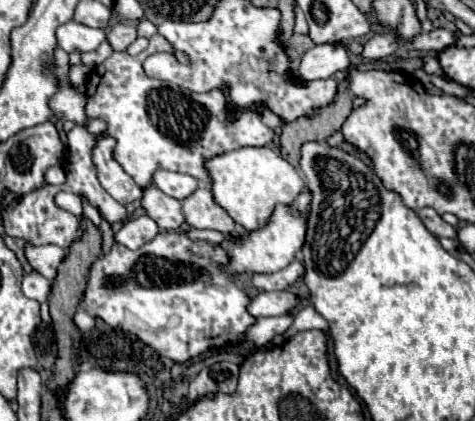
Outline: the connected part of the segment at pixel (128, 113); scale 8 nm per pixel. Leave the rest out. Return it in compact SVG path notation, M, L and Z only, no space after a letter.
M153 36L149 48L137 56L129 52L113 52L99 64L87 82L87 118L101 118L107 122L105 134L115 140L113 158L121 168L141 186L153 186L153 174L159 168L189 174L205 184L211 184L205 162L213 156L225 154L243 146L267 146L275 132L261 122L259 112L229 110L227 94L219 90L195 94L181 90L175 84L153 80L145 76L141 64L153 54L153 46L171 46L163 36Z

